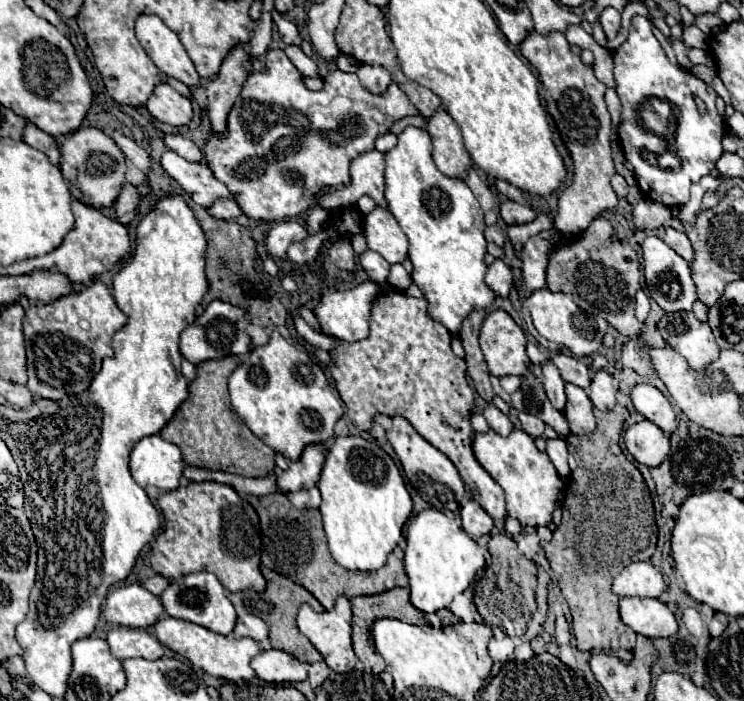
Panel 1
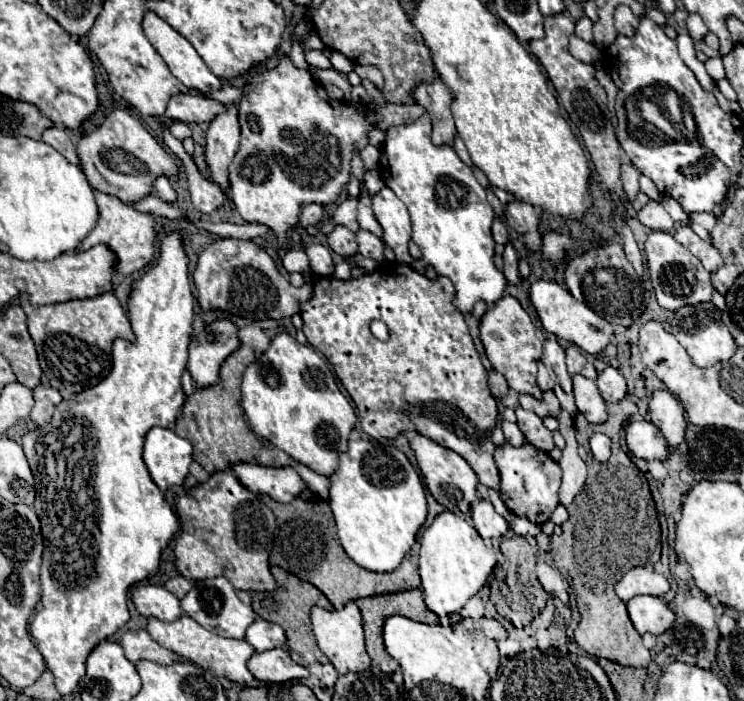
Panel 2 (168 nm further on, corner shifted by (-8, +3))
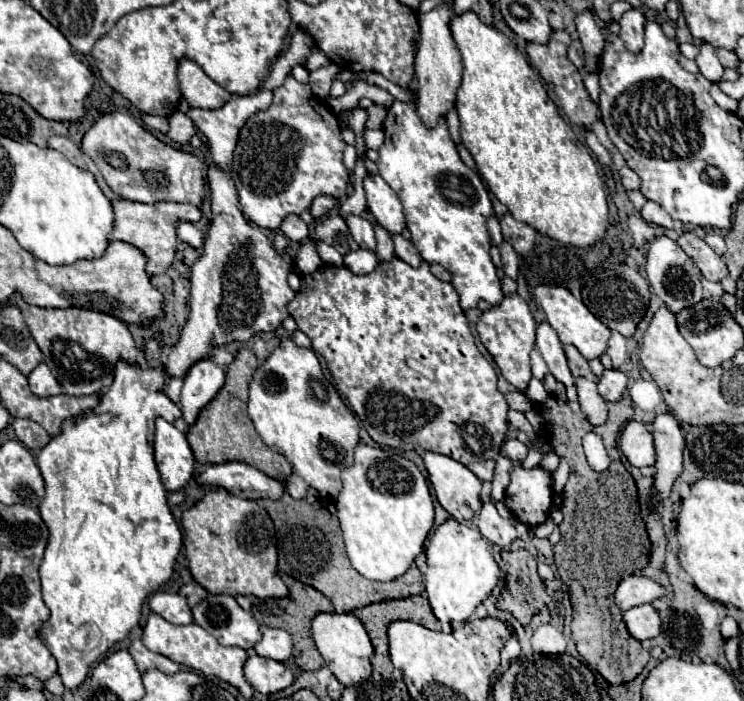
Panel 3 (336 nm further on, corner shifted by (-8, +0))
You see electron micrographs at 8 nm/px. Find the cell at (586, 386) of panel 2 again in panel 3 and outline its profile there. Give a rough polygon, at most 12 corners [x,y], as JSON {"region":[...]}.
{"region":[[577,378],[581,410],[593,426],[607,422],[597,384]]}

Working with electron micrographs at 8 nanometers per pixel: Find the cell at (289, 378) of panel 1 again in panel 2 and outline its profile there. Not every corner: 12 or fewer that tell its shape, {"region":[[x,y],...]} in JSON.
{"region":[[287,331],[243,373],[257,435],[321,475],[357,421]]}

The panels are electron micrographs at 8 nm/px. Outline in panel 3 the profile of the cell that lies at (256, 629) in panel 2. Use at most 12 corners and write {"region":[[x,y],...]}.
{"region":[[261,626],[259,656],[287,662],[293,638],[279,628]]}

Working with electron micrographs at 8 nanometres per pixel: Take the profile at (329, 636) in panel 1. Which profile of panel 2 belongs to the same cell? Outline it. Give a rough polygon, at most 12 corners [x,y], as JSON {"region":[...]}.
{"region":[[311,609],[319,649],[339,675],[367,669],[361,611]]}

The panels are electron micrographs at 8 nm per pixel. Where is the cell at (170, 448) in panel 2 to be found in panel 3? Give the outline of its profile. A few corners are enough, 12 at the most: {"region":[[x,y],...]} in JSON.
{"region":[[155,420],[155,460],[167,492],[193,478],[195,458],[183,432]]}

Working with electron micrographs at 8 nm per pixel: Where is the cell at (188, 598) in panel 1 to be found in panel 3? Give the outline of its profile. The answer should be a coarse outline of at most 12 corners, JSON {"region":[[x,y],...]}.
{"region":[[227,594],[193,608],[195,624],[223,646],[251,650],[261,638],[253,614]]}

